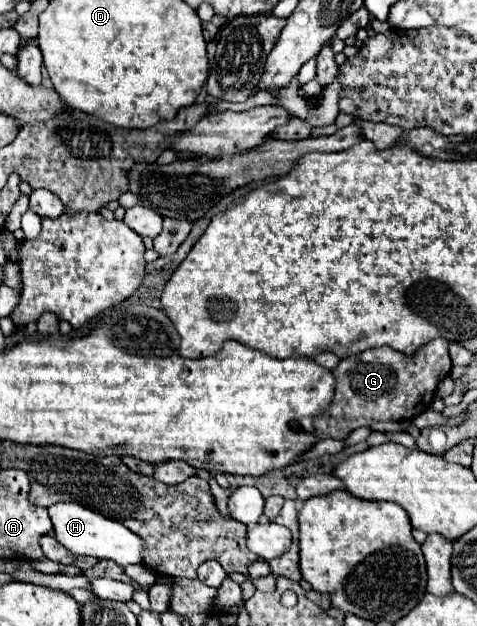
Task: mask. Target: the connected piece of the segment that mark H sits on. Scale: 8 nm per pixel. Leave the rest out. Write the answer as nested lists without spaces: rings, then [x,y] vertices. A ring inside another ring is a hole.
[[[55,503],[49,507],[55,539],[73,555],[91,555],[97,559],[113,559],[121,567],[143,561],[143,541],[119,521],[111,521],[79,503]]]

